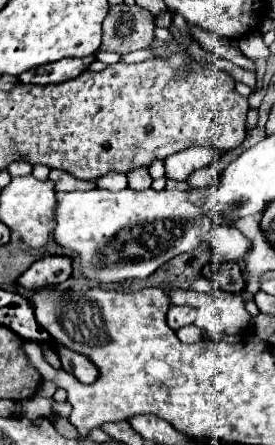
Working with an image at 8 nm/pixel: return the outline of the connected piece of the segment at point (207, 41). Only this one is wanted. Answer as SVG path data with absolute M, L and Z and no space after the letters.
M189 25L189 31L191 31L193 39L197 39L207 51L211 51L211 53L223 57L223 59L229 59L229 61L233 61L235 65L239 65L239 67L243 67L243 69L255 71L255 65L239 51L239 47L237 47L235 41L217 37L217 35L213 35L213 33L209 33L209 31L203 31L203 29L197 29L197 27L193 27L193 25Z

